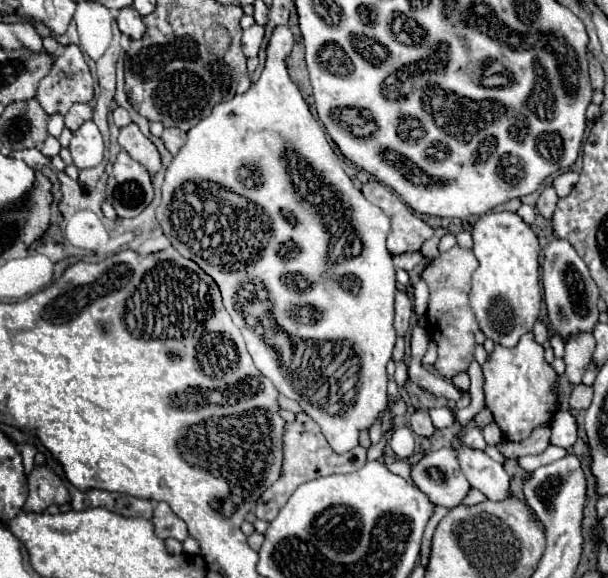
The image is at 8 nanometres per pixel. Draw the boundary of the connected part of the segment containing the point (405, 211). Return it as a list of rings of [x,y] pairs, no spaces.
[[[371,179],[369,183],[363,185],[361,191],[371,203],[381,207],[385,215],[391,219],[387,249],[393,255],[419,251],[421,243],[433,235],[433,229],[419,215],[415,215],[387,185]]]

